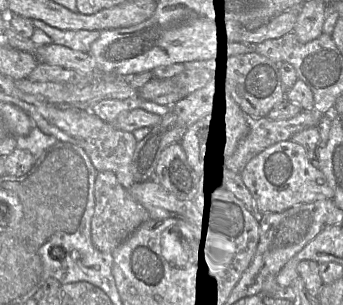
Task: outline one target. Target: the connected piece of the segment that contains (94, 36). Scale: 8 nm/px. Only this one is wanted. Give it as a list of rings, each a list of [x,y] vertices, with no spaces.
[[[32,19],[32,24],[34,28],[48,35],[52,39],[52,43],[87,53],[92,43],[99,38],[101,32],[92,30],[60,30],[37,19]]]

